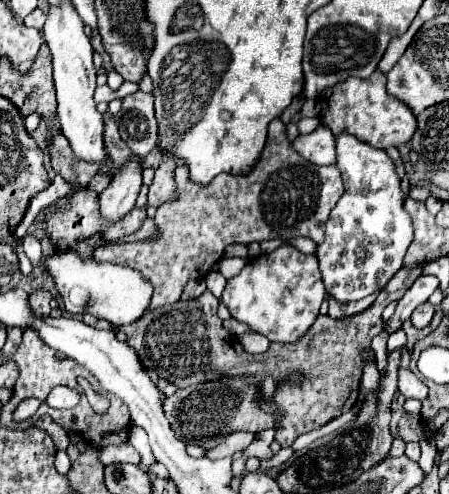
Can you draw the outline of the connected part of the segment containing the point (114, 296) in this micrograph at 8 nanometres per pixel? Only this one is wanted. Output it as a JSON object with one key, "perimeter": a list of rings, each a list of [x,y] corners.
{"perimeter":[[[75,251],[51,255],[45,261],[45,269],[53,275],[63,307],[69,313],[89,311],[115,325],[137,321],[143,315],[145,307],[149,305],[149,297],[153,293],[153,287],[149,285],[149,281],[145,281],[141,273],[137,273],[135,269],[99,263],[95,259],[81,261],[81,257],[77,257]]]}

